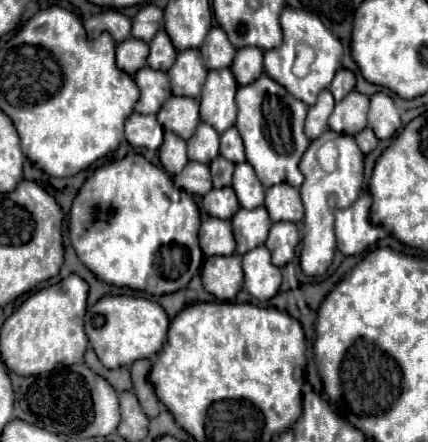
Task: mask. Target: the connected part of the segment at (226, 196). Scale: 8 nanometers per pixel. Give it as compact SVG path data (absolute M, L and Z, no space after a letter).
M231 186L213 188L203 196L203 208L215 218L233 218L235 210L239 210L239 200Z

